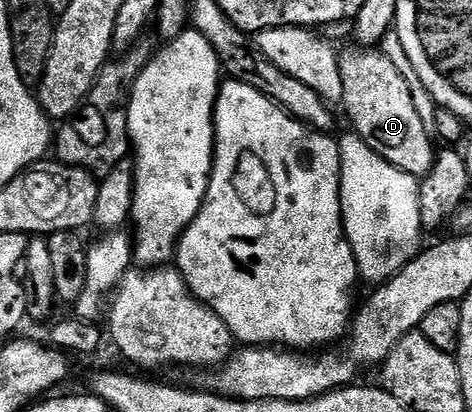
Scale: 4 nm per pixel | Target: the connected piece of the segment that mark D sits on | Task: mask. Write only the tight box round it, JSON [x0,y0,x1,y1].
[338,44,436,178]

